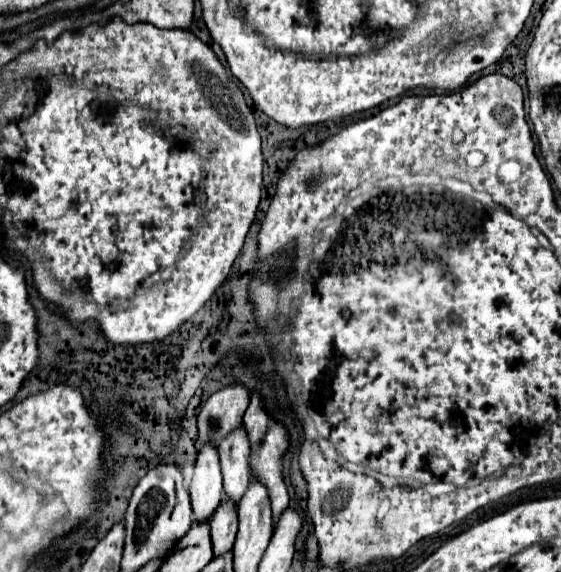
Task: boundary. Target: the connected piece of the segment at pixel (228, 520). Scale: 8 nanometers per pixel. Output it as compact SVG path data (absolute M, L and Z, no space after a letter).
M220 503L216 515L210 521L210 531L214 555L224 555L224 551L232 551L238 531L238 515L230 503Z

